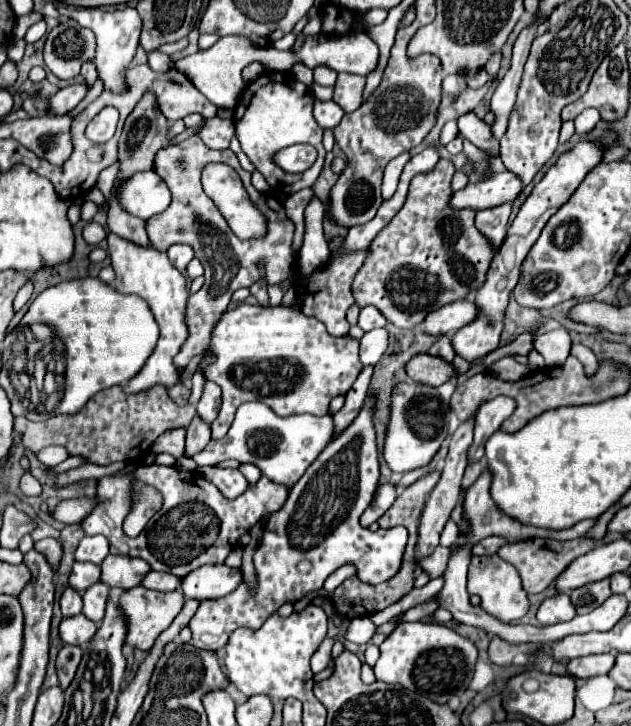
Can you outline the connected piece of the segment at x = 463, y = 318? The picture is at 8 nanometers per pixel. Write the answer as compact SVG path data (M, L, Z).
M463 299L463 301L455 301L455 303L447 303L447 307L441 307L439 311L431 311L431 315L427 315L427 319L421 323L423 331L427 331L427 335L443 335L443 333L455 333L457 329L465 327L469 321L473 321L477 315L477 307L471 299Z

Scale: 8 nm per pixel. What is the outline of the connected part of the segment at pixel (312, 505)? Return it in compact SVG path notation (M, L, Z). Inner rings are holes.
M367 397L355 421L333 439L335 443L323 449L319 459L311 463L305 475L289 491L285 505L267 519L265 533L253 555L259 579L257 591L253 593L245 583L241 583L223 599L201 601L197 613L189 621L189 629L193 633L191 643L197 649L217 651L227 643L235 629L259 629L283 603L295 603L305 595L323 589L325 579L345 563L353 563L359 579L371 585L385 583L397 575L409 539L407 529L396 526L373 532L363 529L359 523L365 505L369 505L379 487L379 451L373 425L375 403L377 397ZM301 559L309 559L313 563L309 573L297 571L297 563Z

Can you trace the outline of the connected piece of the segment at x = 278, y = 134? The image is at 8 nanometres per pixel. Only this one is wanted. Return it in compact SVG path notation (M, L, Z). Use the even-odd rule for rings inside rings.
M265 71L249 83L243 91L239 105L235 107L233 121L237 127L237 137L241 141L243 153L251 159L251 163L263 173L267 183L277 191L295 193L305 187L311 187L321 173L325 161L323 149L323 129L313 119L313 95L311 91L295 79L289 71ZM295 143L309 143L317 149L317 161L303 173L287 173L279 165L275 165L273 157L277 151L295 145Z

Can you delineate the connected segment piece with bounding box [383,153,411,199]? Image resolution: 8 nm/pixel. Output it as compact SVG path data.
M409 153L405 155L399 155L395 157L387 167L385 167L385 175L383 175L383 199L391 199L395 189L397 189L397 183L399 183L399 177L401 177L401 171L405 167L405 163L411 159Z

